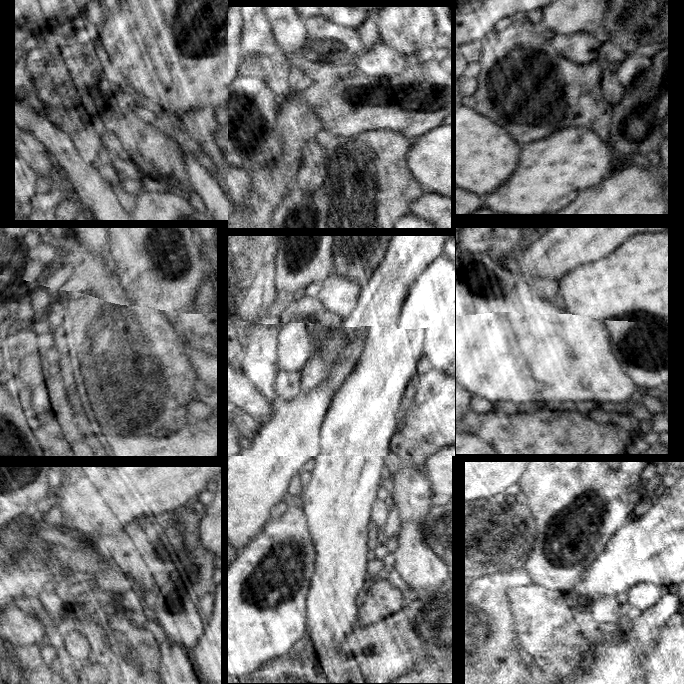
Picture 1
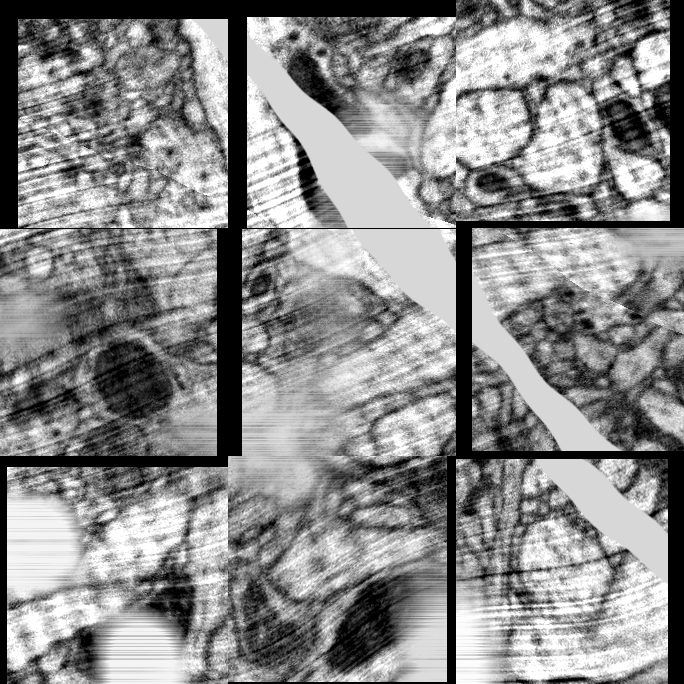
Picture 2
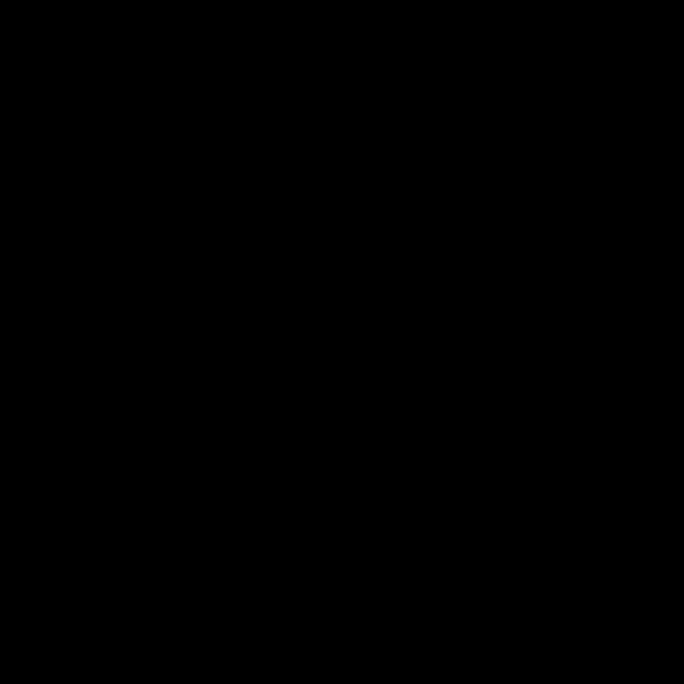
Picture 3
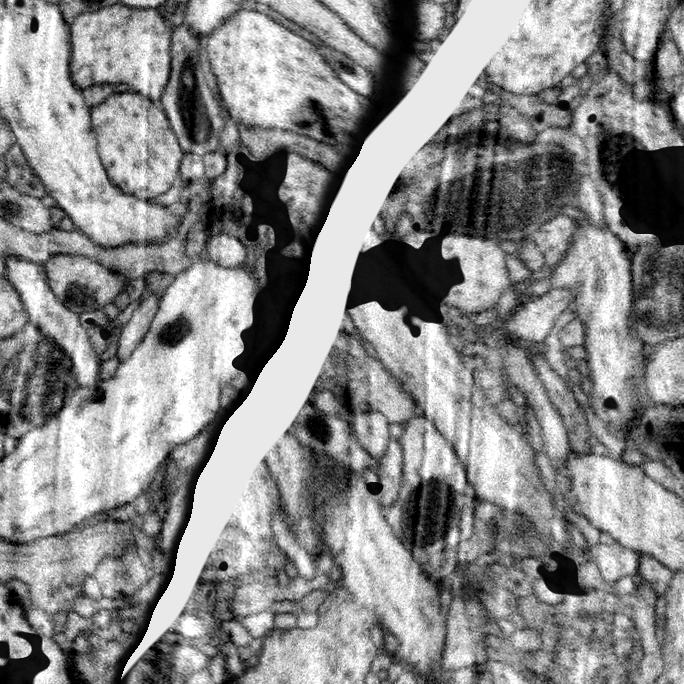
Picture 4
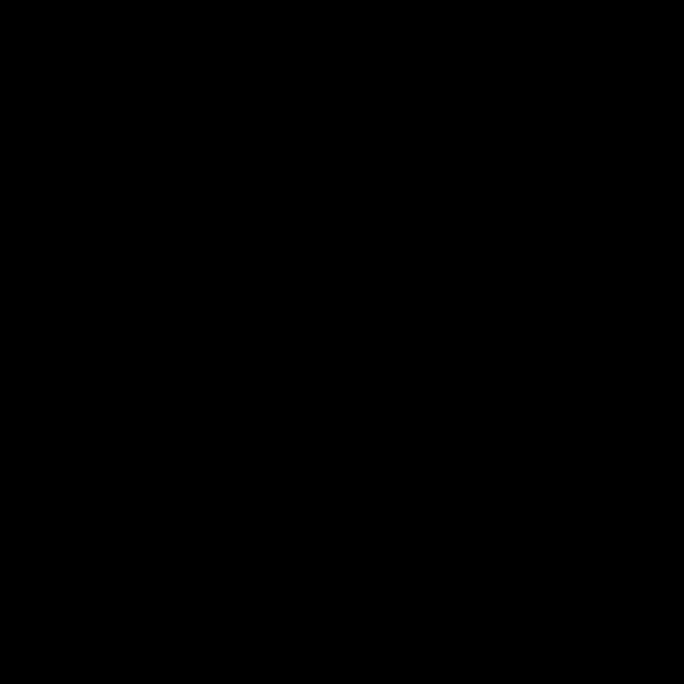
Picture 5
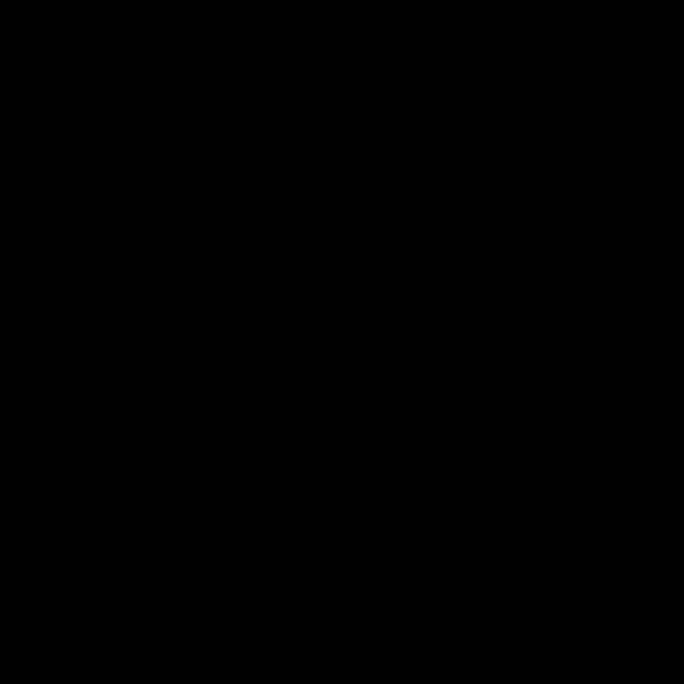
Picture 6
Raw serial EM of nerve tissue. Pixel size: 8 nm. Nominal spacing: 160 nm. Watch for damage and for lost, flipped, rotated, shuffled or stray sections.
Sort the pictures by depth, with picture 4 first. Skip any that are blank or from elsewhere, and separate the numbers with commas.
4, 2, 1

